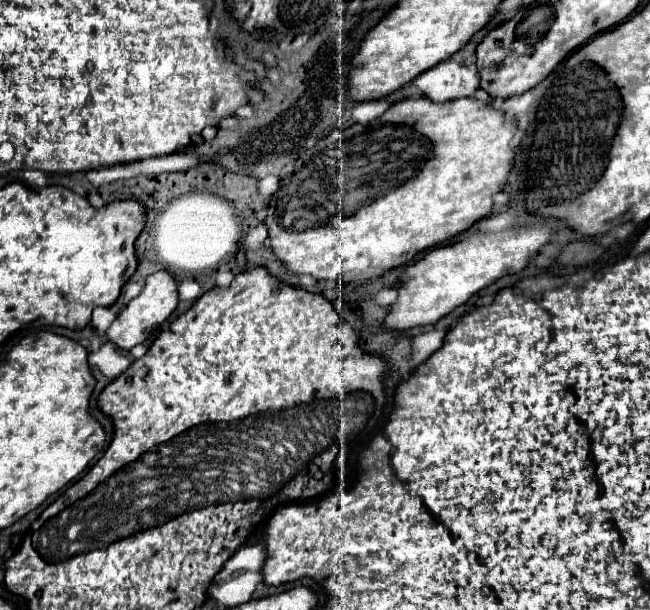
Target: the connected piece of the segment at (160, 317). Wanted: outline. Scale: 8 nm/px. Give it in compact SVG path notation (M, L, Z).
M159 270L155 274L151 274L147 278L147 284L143 288L143 292L133 298L125 310L117 316L117 320L107 328L107 338L117 344L123 350L131 350L133 346L145 342L151 338L151 334L155 334L161 324L175 312L179 304L179 292L177 292L177 280L167 272L167 270Z

